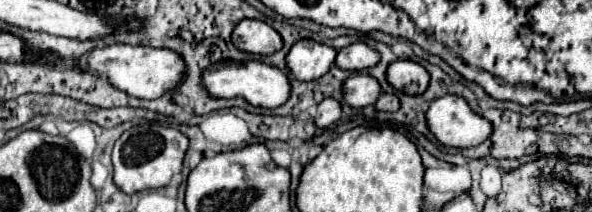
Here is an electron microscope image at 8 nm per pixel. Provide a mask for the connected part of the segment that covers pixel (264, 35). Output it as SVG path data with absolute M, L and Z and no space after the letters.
M255 19L239 21L231 33L231 41L239 51L255 55L271 55L283 47L281 35L267 23Z

